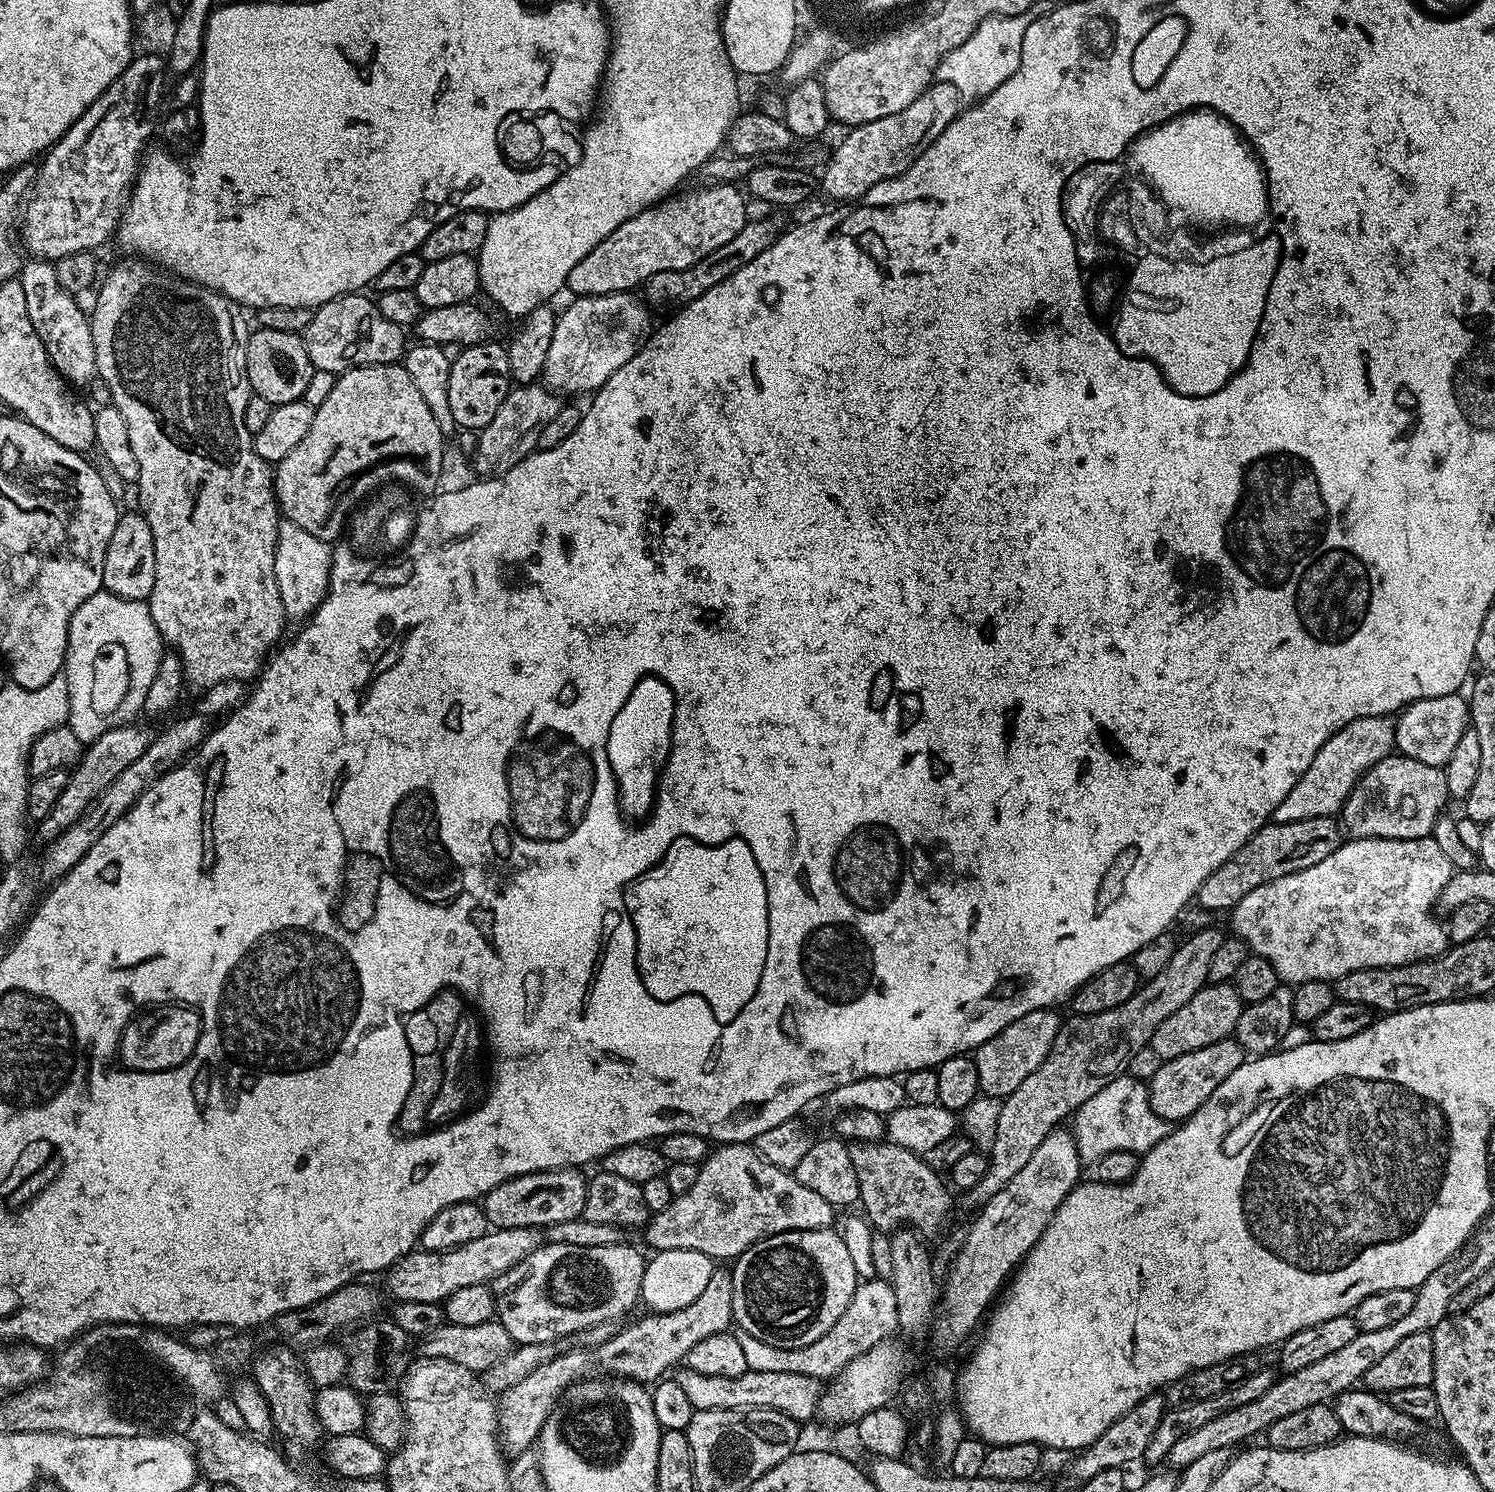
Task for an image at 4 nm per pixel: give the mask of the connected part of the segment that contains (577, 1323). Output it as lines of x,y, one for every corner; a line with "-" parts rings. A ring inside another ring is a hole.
546,1242
543,1247
539,1248
526,1258
522,1258
522,1262
518,1262
518,1266
514,1266
510,1271
504,1272
491,1281
490,1287
496,1295
496,1316
501,1326
509,1332
512,1341
517,1345
522,1344
548,1344
551,1340
560,1340
563,1336
575,1337
577,1334
584,1332
587,1328
593,1328
599,1324
616,1322
623,1312
628,1312
632,1307
637,1306
640,1297
640,1287
642,1286
643,1272
646,1263
646,1256
643,1256
636,1248
631,1248
631,1243
611,1244
610,1246
566,1246
565,1244
556,1244

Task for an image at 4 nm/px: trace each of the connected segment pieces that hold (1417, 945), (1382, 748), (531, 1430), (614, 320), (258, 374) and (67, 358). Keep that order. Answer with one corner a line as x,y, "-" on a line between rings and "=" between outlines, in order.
1423,836
1417,840
1349,839
1347,842
1341,843
1340,847
1334,850
1334,854
1330,854
1330,858
1322,858
1322,862
1314,862
1314,866
1306,866
1306,870
1286,874
1286,878
1274,878
1274,882
1266,882
1254,890
1250,890
1250,894
1246,894
1246,898
1242,898
1242,902
1238,902
1235,908
1231,909
1230,916
1232,916
1233,926
1236,927
1235,935
1244,940
1255,955
1266,958
1266,962
1270,962
1270,966
1274,966
1277,977
1283,983
1295,986
1311,980
1335,982
1354,970
1397,968
1403,964
1413,964
1419,960
1431,960
1434,956
1443,956
1449,947
1448,934
1445,925
1441,921
1439,924
1432,917
1432,907
1434,909
1437,907
1442,890
1446,886
1446,882
1450,882
1453,874
1452,864
1446,858
1446,854
1442,854
1438,842
1434,842
1431,836
=
1367,716
1350,722
1342,730
1338,730
1338,734
1331,736
1322,750
1318,750
1318,754
1314,754
1314,762
1306,766
1306,774
1302,774
1302,778
1294,782
1294,790
1290,790
1290,794
1286,794
1282,802
1278,802
1272,812
1272,820
1285,824
1323,816
1335,817
1360,775
1389,755
1393,748
1394,736
1385,717
=
567,1350
554,1360
533,1367
532,1372
522,1382
499,1393
498,1424
503,1447
509,1457
522,1454
539,1441
542,1426
553,1415
552,1410
557,1403
552,1399
552,1388
556,1388
560,1380
568,1380
568,1376
572,1376
572,1372
580,1368
580,1364
584,1364
584,1356
577,1356
574,1350
=
631,291
608,296
581,296
556,317
554,338
546,350
542,384
549,393
595,393
618,369
639,352
645,339
648,316
=
257,327
249,335
246,346
248,387
273,406
301,399
306,386
310,384
313,371
310,354
306,354
303,335
261,327
=
32,258
18,273
22,291
26,293
26,310
38,338
46,346
46,354
57,372
69,385
88,386
98,376
96,351
89,317
78,308
73,293
67,292
58,280
55,263
44,258

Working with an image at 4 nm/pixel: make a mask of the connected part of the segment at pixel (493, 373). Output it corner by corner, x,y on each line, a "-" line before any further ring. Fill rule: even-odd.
469,343
457,360
452,362
448,383
450,414
454,414
454,422
461,429
479,430
486,427
494,414
498,414
498,406
502,406
510,391
507,347
503,343
484,343

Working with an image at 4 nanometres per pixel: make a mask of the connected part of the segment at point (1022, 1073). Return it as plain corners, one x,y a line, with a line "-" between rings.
1039,1008
1006,1026
1006,1030
999,1032
994,1038
987,1040
983,1046
975,1049
974,1059
978,1066
978,1082
981,1093
986,1097
997,1096
1003,1098
1018,1090
1038,1066
1050,1054
1054,1046
1054,1038
1058,1038
1058,1032
1062,1023
1059,1011
1052,1008

